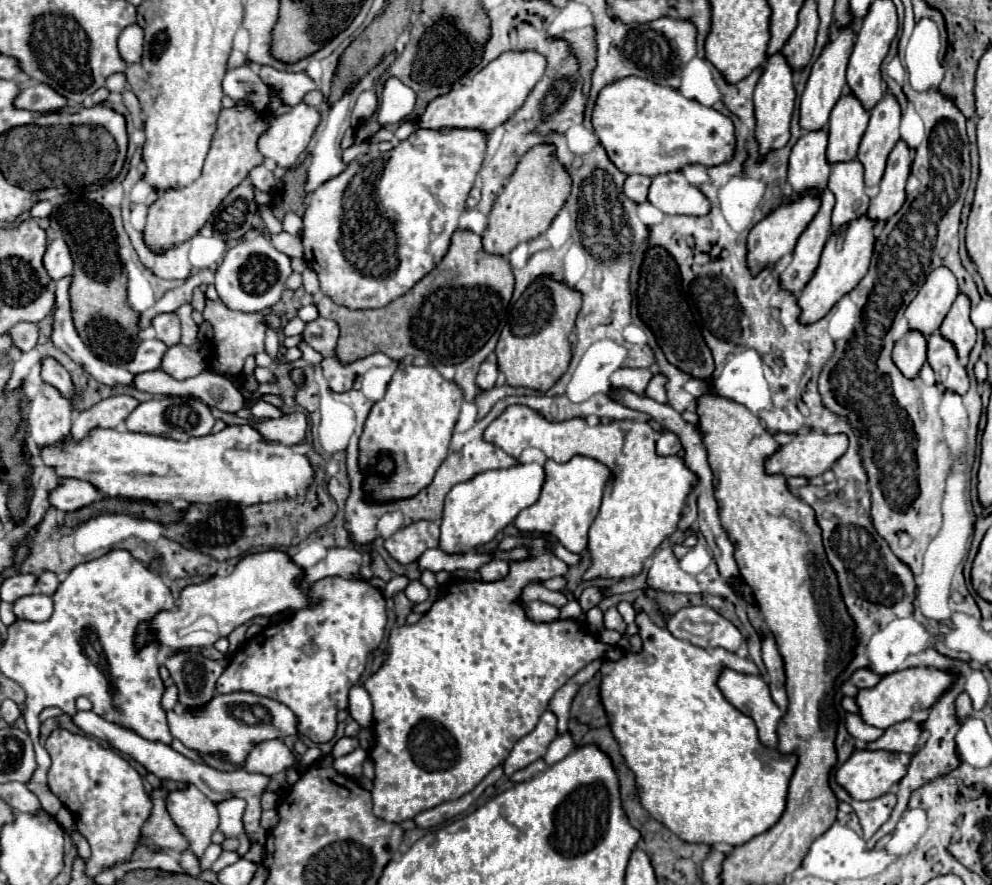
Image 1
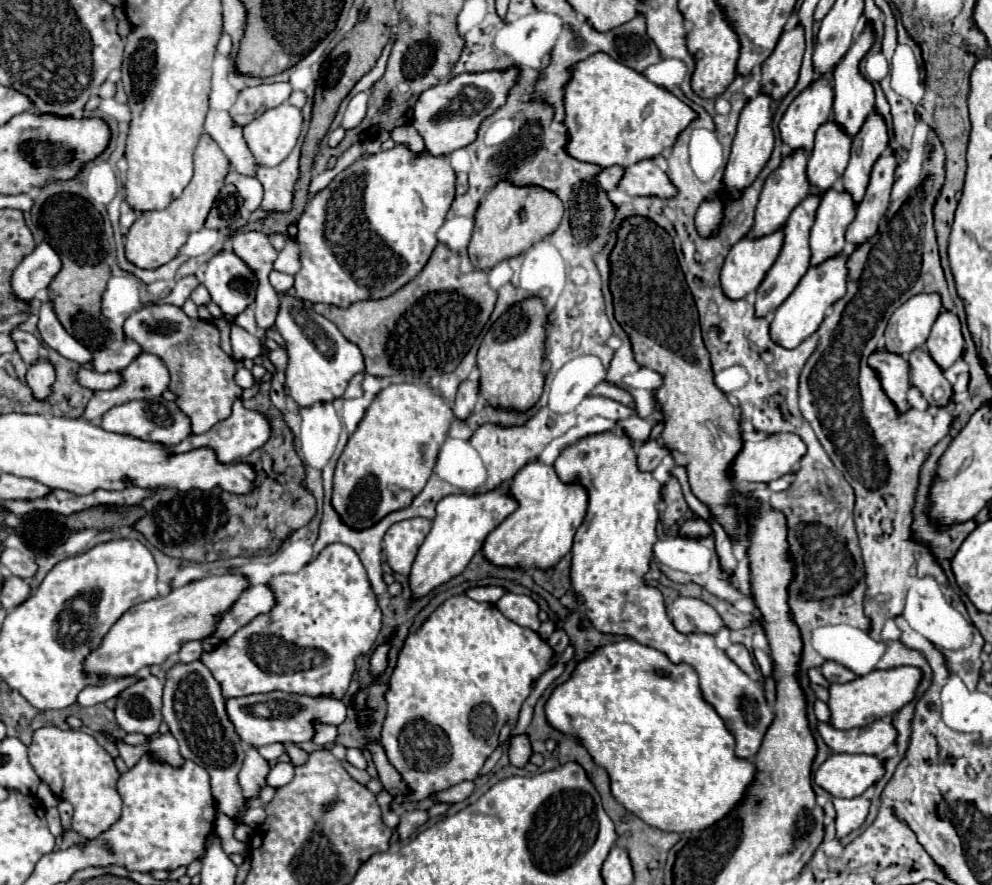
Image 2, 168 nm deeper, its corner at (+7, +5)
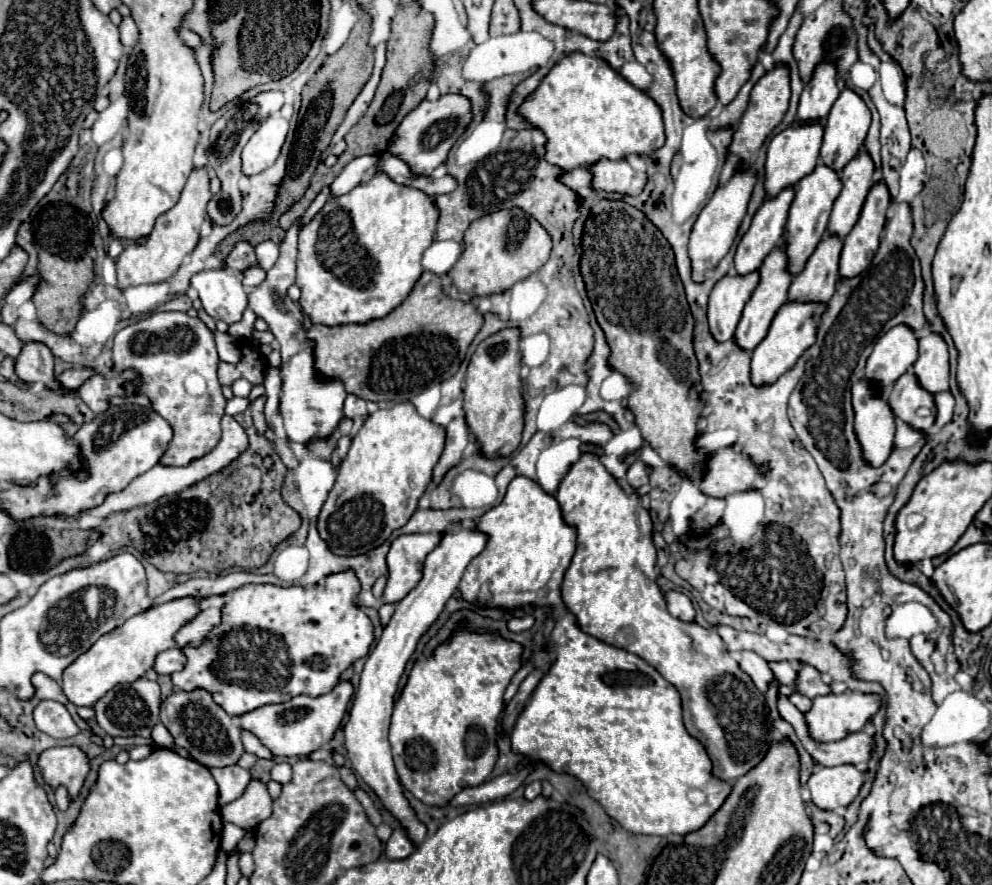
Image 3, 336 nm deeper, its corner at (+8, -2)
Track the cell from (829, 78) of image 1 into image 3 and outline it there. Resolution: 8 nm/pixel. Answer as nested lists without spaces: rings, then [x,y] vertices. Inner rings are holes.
[[[795,123],[791,127],[787,127],[785,131],[777,133],[767,149],[767,175],[765,175],[765,189],[769,195],[777,195],[781,189],[785,189],[787,185],[795,185],[801,177],[805,177],[807,173],[811,173],[817,165],[819,159],[819,149],[821,149],[821,141],[823,141],[823,125],[817,123]]]

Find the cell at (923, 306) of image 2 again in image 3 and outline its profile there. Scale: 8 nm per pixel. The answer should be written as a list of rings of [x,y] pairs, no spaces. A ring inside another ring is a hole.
[[[895,325],[877,341],[871,357],[867,359],[865,377],[875,379],[879,387],[887,387],[913,367],[917,355],[919,341],[915,331],[909,325]]]

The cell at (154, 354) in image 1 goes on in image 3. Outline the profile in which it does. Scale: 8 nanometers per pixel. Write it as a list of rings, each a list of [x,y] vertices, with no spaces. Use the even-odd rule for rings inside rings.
[[[77,367],[77,369],[69,369],[65,373],[61,373],[57,379],[65,389],[79,389],[89,377],[95,375],[95,369],[91,367]]]

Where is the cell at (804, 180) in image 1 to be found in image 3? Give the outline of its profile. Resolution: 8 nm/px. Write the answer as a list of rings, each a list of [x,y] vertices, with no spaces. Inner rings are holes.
[[[785,187],[775,197],[763,201],[761,209],[755,213],[751,221],[749,231],[743,235],[743,239],[737,245],[735,269],[739,275],[759,269],[769,251],[781,243],[793,199],[795,199],[795,189]]]

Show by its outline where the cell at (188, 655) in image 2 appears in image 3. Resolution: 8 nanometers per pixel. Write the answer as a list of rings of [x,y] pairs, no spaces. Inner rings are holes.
[[[179,647],[175,649],[167,649],[163,653],[159,653],[159,657],[155,659],[155,671],[157,673],[175,673],[181,671],[187,663],[187,657],[183,655],[183,651]]]

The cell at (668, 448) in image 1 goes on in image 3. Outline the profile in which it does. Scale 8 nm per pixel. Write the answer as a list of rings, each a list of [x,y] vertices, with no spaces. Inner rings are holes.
[[[635,461],[629,471],[627,471],[627,483],[633,487],[633,489],[639,489],[639,487],[645,487],[649,485],[649,467],[643,463],[643,461]]]

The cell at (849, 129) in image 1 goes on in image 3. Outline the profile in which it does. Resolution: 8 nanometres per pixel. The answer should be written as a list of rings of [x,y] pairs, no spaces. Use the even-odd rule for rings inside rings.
[[[821,161],[813,169],[813,173],[805,175],[795,185],[795,199],[791,203],[789,219],[787,219],[787,229],[785,229],[787,259],[789,259],[789,269],[791,269],[793,275],[797,275],[803,269],[803,265],[809,259],[809,255],[813,253],[815,245],[825,235],[827,223],[829,223],[829,215],[831,215],[831,207],[833,207],[833,201],[837,199],[837,195],[841,193],[841,187],[843,187],[843,183],[841,183],[839,171],[835,171],[833,167],[827,167]]]

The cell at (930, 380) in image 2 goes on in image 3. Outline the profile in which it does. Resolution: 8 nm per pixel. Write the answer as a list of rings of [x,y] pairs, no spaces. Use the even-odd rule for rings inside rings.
[[[903,373],[887,391],[895,415],[919,431],[927,431],[937,417],[935,395],[921,387],[915,373]]]

